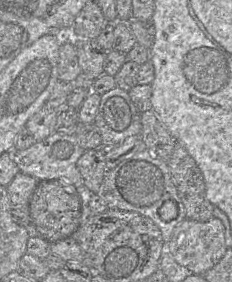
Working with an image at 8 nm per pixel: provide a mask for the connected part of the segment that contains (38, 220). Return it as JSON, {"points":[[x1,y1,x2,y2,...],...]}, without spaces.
{"points":[[53,181,41,182,30,202,32,225,53,230,57,235,69,235,80,225,77,197]]}

